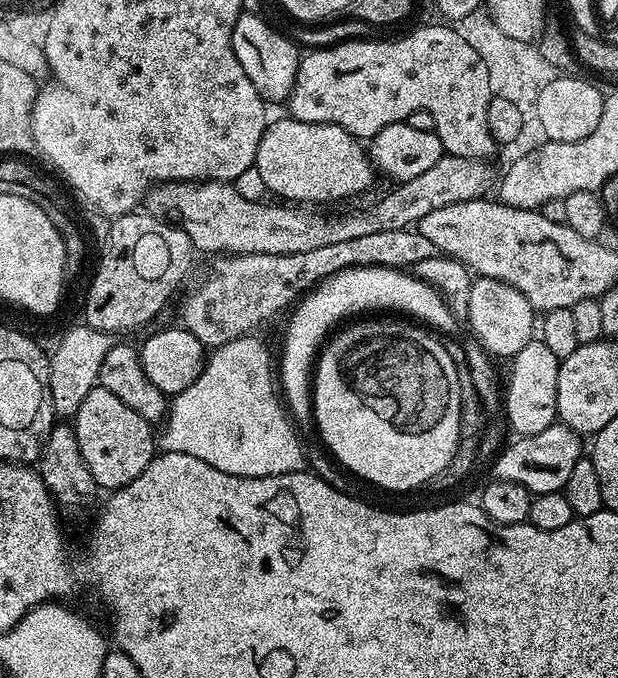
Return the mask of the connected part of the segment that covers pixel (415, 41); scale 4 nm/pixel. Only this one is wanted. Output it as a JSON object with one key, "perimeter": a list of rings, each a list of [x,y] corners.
{"perimeter":[[[439,23],[416,28],[397,40],[349,38],[331,46],[316,46],[305,51],[300,57],[296,81],[286,101],[286,107],[292,111],[289,112],[291,119],[342,126],[342,130],[357,140],[368,142],[378,134],[378,130],[407,121],[414,110],[426,110],[426,114],[434,117],[435,132],[440,135],[447,155],[479,160],[496,156],[498,145],[486,122],[486,106],[490,106],[493,97],[486,65],[477,50],[456,34],[452,26]]]}

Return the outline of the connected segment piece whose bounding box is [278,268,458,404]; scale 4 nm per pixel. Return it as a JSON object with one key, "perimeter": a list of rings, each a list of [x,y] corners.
{"perimeter":[[[347,268],[337,276],[317,284],[313,291],[295,305],[294,311],[296,313],[293,314],[292,321],[288,324],[288,333],[284,336],[284,357],[281,360],[279,357],[278,360],[286,404],[312,404],[312,400],[300,400],[300,396],[312,396],[314,365],[320,349],[324,347],[333,329],[349,318],[356,318],[361,314],[399,314],[440,334],[458,328],[458,321],[454,314],[450,314],[450,309],[446,302],[442,302],[440,295],[426,282],[398,268]]]}

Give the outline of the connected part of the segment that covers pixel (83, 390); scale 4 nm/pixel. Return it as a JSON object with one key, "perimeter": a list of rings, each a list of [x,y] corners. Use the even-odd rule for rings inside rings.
{"perimeter":[[[77,322],[56,344],[56,349],[50,352],[48,362],[48,377],[50,378],[50,402],[53,413],[60,418],[75,418],[78,406],[90,390],[97,387],[100,379],[102,358],[110,354],[114,336],[111,332],[94,330],[83,322]]]}

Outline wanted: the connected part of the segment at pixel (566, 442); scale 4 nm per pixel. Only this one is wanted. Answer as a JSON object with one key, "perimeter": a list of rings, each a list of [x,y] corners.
{"perimeter":[[[559,422],[551,424],[542,434],[522,436],[513,439],[513,444],[496,460],[495,479],[518,482],[533,494],[550,494],[566,486],[566,478],[574,471],[574,466],[585,455],[586,448],[580,445],[581,433]]]}

